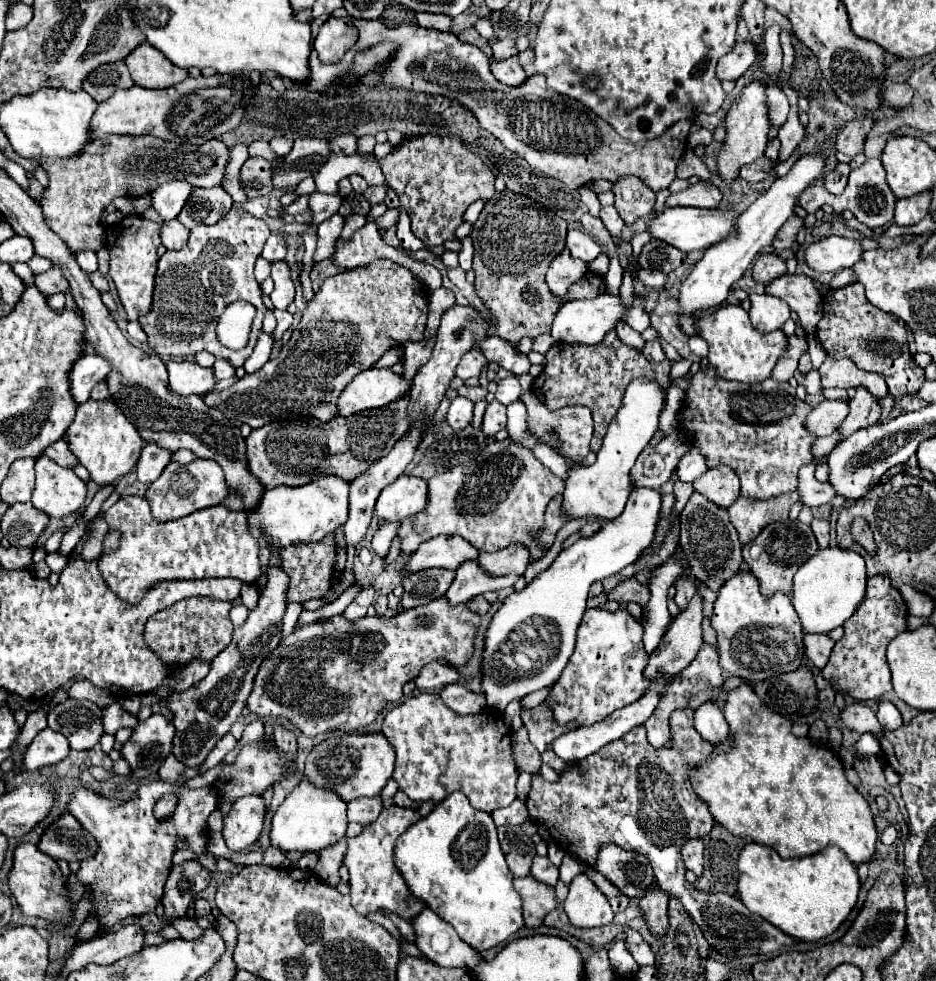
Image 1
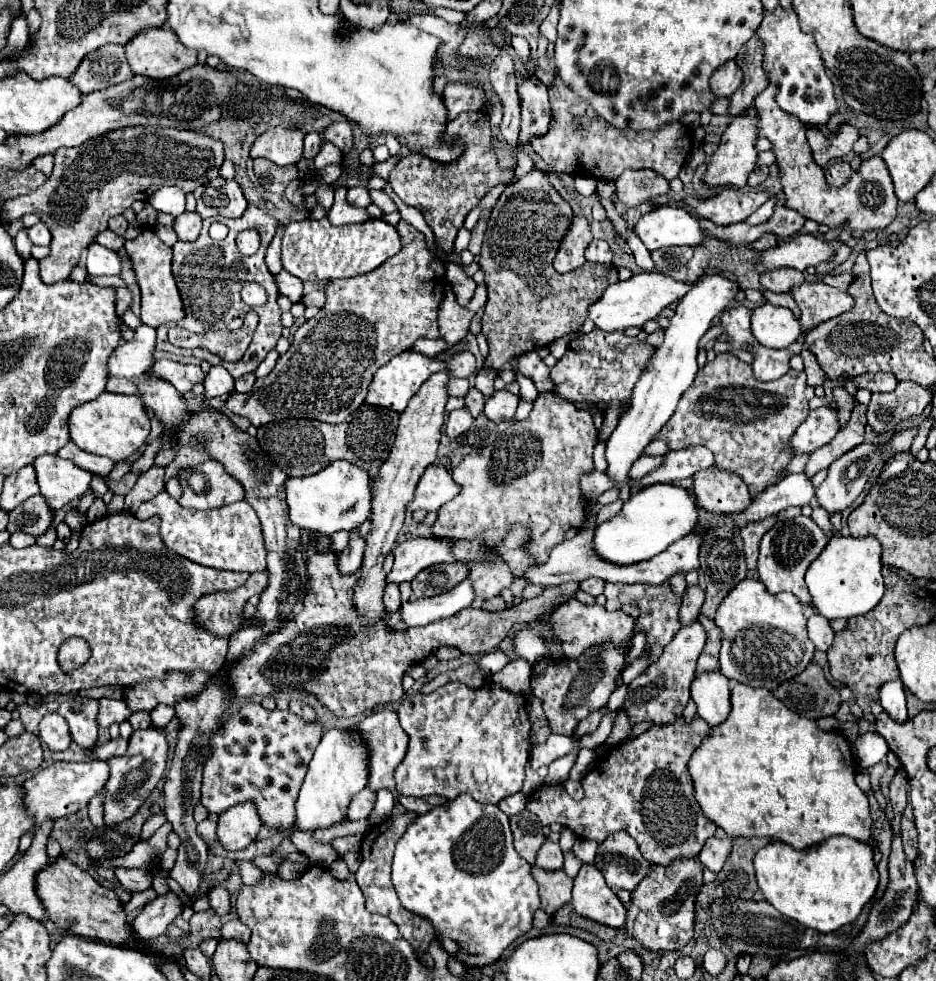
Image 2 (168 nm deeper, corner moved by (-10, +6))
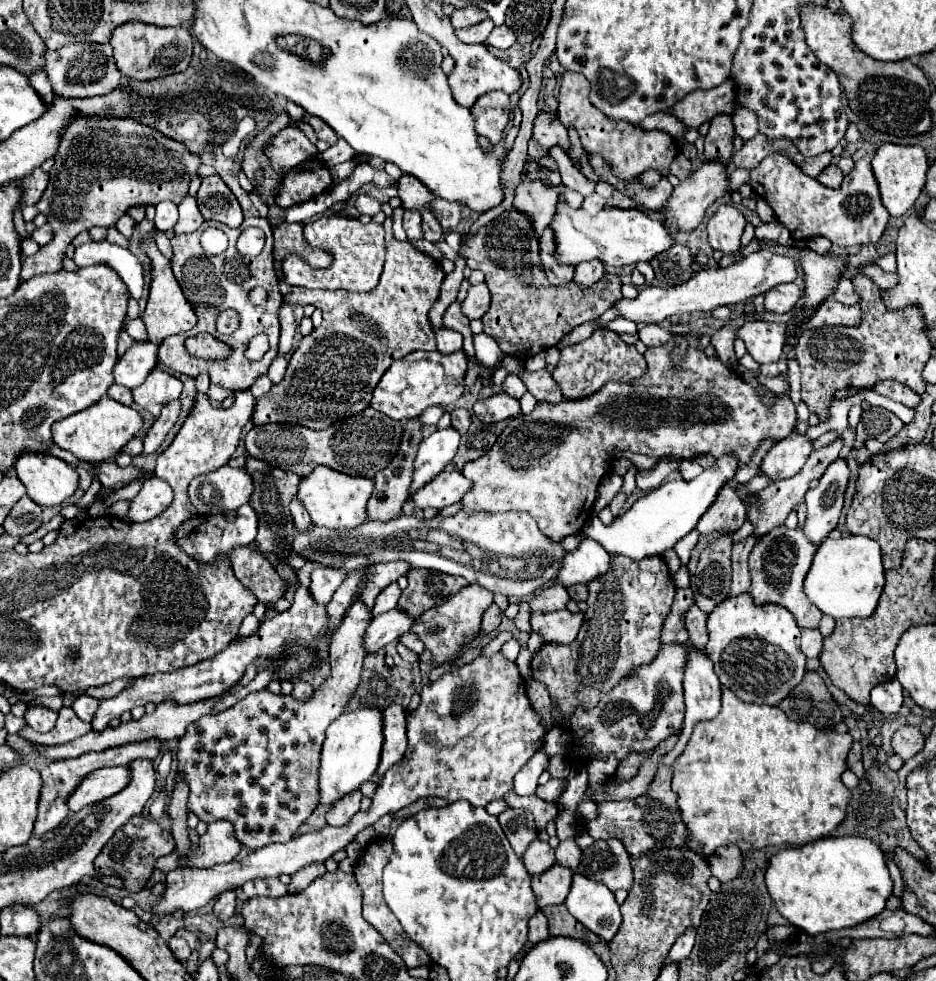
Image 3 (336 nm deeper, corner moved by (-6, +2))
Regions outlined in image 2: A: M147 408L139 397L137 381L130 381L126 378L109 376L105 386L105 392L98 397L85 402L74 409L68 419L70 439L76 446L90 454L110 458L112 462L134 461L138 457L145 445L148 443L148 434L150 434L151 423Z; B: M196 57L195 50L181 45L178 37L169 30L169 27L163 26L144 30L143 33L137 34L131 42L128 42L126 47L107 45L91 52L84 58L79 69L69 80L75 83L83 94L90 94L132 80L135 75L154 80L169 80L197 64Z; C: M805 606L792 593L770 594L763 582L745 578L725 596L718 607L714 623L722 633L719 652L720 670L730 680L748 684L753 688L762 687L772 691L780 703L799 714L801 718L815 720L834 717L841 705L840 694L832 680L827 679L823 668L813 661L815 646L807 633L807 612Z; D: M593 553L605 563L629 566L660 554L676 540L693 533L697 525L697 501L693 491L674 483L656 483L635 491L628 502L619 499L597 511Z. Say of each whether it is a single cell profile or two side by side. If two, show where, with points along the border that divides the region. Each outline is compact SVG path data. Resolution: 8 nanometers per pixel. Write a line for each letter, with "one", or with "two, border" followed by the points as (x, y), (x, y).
A: two, border (105, 391), (122, 393), (138, 395)
B: two, border (124, 47), (125, 58), (129, 68), (135, 74)
C: two, border (812, 661), (796, 675), (781, 682), (772, 691)
D: two, border (623, 503), (612, 517), (597, 525)

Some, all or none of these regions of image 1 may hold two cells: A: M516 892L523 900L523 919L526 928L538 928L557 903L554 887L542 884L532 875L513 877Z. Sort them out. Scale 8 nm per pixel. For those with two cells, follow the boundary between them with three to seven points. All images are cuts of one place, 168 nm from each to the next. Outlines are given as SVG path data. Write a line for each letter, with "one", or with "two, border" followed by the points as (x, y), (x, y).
A: one

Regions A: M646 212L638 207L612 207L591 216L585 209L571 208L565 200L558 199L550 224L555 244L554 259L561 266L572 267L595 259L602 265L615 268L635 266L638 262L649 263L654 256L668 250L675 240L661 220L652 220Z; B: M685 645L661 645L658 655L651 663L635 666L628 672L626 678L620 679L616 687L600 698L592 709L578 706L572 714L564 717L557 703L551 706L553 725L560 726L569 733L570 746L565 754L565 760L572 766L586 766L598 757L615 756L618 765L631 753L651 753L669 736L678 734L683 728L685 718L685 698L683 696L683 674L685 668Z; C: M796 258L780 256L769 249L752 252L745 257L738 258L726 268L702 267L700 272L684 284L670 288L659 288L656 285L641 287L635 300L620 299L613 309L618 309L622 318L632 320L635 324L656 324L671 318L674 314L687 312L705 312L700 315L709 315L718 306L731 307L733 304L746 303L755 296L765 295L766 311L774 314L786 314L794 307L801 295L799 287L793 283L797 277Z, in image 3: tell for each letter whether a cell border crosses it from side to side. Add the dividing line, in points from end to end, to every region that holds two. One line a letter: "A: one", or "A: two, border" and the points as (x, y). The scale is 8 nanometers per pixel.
A: one
B: one
C: two, border (792, 283), (789, 281), (779, 283), (771, 287), (764, 294)

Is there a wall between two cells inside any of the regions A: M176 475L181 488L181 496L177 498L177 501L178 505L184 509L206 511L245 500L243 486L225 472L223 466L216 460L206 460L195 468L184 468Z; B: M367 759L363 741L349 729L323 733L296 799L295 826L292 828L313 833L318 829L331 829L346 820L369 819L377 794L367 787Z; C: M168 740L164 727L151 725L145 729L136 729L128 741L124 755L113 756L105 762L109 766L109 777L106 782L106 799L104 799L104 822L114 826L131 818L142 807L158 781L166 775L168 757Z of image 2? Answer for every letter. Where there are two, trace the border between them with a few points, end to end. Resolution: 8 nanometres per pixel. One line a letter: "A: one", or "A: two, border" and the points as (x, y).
A: one
B: two, border (366, 787), (351, 800), (347, 809), (347, 819)
C: one

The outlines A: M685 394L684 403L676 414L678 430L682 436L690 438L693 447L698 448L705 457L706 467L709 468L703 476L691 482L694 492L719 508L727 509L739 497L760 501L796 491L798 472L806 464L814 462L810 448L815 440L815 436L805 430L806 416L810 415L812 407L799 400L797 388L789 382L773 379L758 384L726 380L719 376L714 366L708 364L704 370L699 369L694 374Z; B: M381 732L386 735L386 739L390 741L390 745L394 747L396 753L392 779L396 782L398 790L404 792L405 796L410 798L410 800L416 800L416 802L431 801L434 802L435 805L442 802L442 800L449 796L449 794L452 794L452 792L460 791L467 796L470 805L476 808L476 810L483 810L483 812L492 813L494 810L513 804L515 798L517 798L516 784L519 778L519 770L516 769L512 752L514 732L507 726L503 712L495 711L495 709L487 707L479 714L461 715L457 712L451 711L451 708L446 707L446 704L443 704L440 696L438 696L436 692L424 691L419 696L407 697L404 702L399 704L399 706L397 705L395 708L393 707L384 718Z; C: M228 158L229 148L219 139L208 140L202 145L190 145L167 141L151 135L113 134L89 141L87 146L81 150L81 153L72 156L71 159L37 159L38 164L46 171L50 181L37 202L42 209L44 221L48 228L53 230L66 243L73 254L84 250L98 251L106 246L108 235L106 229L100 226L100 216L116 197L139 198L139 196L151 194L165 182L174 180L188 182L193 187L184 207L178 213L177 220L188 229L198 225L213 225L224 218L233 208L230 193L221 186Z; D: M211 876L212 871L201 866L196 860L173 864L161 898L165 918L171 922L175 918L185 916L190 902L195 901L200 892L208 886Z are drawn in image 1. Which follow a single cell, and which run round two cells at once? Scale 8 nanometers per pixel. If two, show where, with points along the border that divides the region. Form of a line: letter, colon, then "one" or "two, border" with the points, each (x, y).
A: two, border (709, 469), (717, 465), (728, 465), (738, 478), (740, 486), (739, 496)
B: one
C: two, border (220, 185), (206, 187), (193, 187)
D: one

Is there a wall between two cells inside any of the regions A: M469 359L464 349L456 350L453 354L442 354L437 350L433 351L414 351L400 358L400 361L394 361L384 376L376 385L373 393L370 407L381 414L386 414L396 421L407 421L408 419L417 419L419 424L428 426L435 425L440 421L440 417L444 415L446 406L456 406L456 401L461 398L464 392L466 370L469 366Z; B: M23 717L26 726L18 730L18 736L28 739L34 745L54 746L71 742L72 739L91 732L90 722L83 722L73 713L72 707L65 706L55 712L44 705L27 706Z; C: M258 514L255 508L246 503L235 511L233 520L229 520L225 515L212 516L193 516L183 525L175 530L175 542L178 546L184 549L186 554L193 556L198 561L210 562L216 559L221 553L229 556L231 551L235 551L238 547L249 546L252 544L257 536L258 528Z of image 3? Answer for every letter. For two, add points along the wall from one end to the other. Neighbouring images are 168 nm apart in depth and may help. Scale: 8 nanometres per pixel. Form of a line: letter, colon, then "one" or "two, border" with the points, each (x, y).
A: two, border (443, 407), (431, 406), (418, 419)
B: two, border (58, 712), (55, 724), (48, 731), (38, 731), (27, 725)
C: one

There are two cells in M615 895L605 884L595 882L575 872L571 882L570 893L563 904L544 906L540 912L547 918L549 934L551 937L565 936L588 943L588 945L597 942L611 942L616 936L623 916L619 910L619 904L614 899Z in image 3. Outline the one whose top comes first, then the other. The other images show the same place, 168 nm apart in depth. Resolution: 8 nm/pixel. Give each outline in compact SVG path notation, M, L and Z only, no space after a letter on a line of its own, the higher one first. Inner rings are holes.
M575 872L565 905L577 922L610 943L623 921L614 897L605 884Z
M565 903L539 908L547 918L549 934L551 937L565 936L588 943L588 945L601 942L601 938L587 930L580 922L573 918Z

